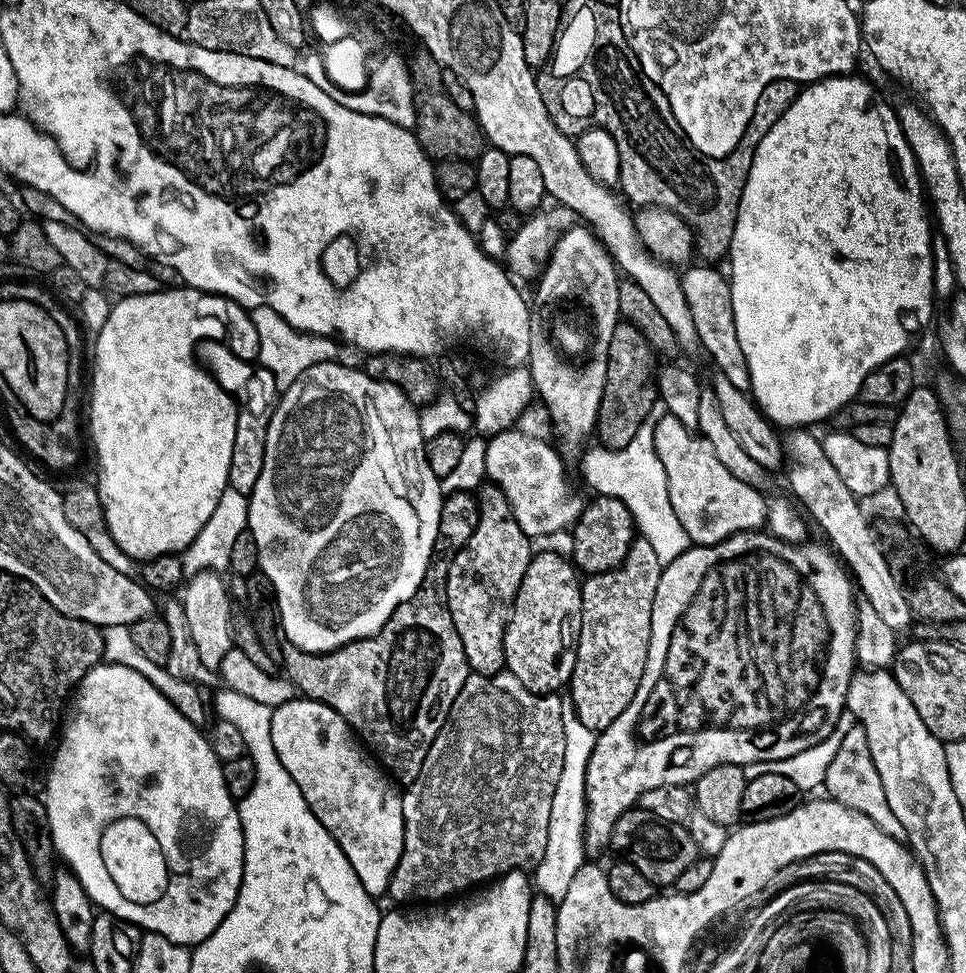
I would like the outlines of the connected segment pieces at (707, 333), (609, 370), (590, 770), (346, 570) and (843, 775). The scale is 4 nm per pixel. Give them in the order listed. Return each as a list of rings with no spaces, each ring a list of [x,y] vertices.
[[[702,266],[692,268],[688,273],[680,276],[682,290],[685,291],[686,300],[698,332],[699,345],[703,351],[708,351],[716,369],[721,375],[737,387],[740,392],[748,392],[748,367],[746,354],[742,354],[742,346],[738,346],[738,330],[734,326],[734,310],[732,309],[732,286],[727,275],[719,272],[716,266]]]
[[[620,322],[610,341],[609,360],[606,366],[605,388],[598,406],[595,435],[605,448],[620,449],[626,447],[642,426],[651,406],[658,399],[654,387],[654,353],[646,338],[632,324]]]
[[[767,530],[739,532],[717,544],[690,546],[682,554],[678,554],[678,558],[674,558],[674,562],[664,565],[664,572],[658,578],[658,590],[654,594],[654,610],[652,611],[652,625],[650,626],[650,646],[646,654],[646,670],[638,682],[638,690],[634,694],[630,706],[626,706],[626,710],[622,710],[622,714],[618,714],[618,718],[614,718],[614,722],[610,722],[610,726],[606,726],[606,730],[597,735],[596,745],[590,754],[590,762],[586,766],[586,802],[588,803],[588,813],[586,814],[586,822],[584,823],[584,851],[589,857],[596,858],[596,855],[598,855],[604,847],[607,849],[609,845],[611,845],[612,831],[618,822],[618,818],[623,812],[629,811],[629,809],[639,801],[640,796],[646,794],[648,790],[654,790],[655,787],[666,786],[667,784],[695,785],[699,776],[706,774],[706,770],[710,770],[719,764],[739,764],[743,766],[745,764],[762,763],[767,760],[788,759],[792,755],[800,754],[804,750],[809,750],[815,744],[822,743],[831,731],[835,729],[835,724],[840,722],[840,715],[843,714],[848,702],[848,687],[852,681],[854,669],[858,664],[855,650],[856,609],[858,600],[857,597],[852,597],[852,588],[854,592],[853,577],[846,571],[845,565],[838,559],[837,553],[833,551],[831,547],[825,546],[825,548],[823,548],[820,544],[812,543],[813,542],[804,542],[799,544],[791,540],[779,540],[778,537],[773,536],[772,533]]]
[[[322,362],[310,366],[289,388],[283,389],[277,399],[274,418],[270,418],[270,430],[266,430],[266,458],[262,458],[262,474],[258,474],[258,486],[248,497],[248,527],[254,542],[258,542],[259,571],[272,584],[271,595],[276,596],[276,612],[280,615],[280,628],[287,643],[303,652],[332,652],[343,644],[372,636],[382,628],[396,607],[418,592],[420,583],[428,573],[428,563],[434,550],[434,538],[438,538],[440,511],[444,496],[440,492],[441,477],[430,470],[426,462],[424,446],[426,432],[420,429],[421,413],[408,400],[406,394],[394,384],[368,377],[359,367],[351,368],[345,362]]]
[[[855,724],[847,731],[846,738],[843,738],[841,746],[838,747],[838,754],[830,762],[826,770],[823,791],[831,799],[839,804],[845,804],[847,808],[858,810],[858,814],[866,814],[878,830],[890,834],[895,840],[904,840],[904,827],[898,818],[894,818],[894,810],[890,810],[890,802],[886,802],[886,790],[882,790],[882,778],[878,778],[878,770],[874,770],[874,758],[870,758],[870,746],[866,742],[866,730],[861,724]]]

